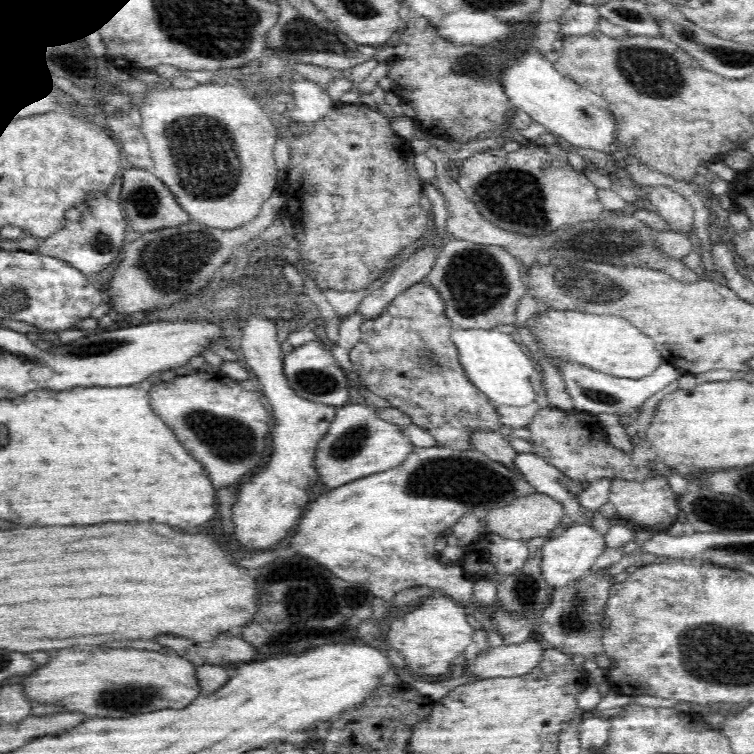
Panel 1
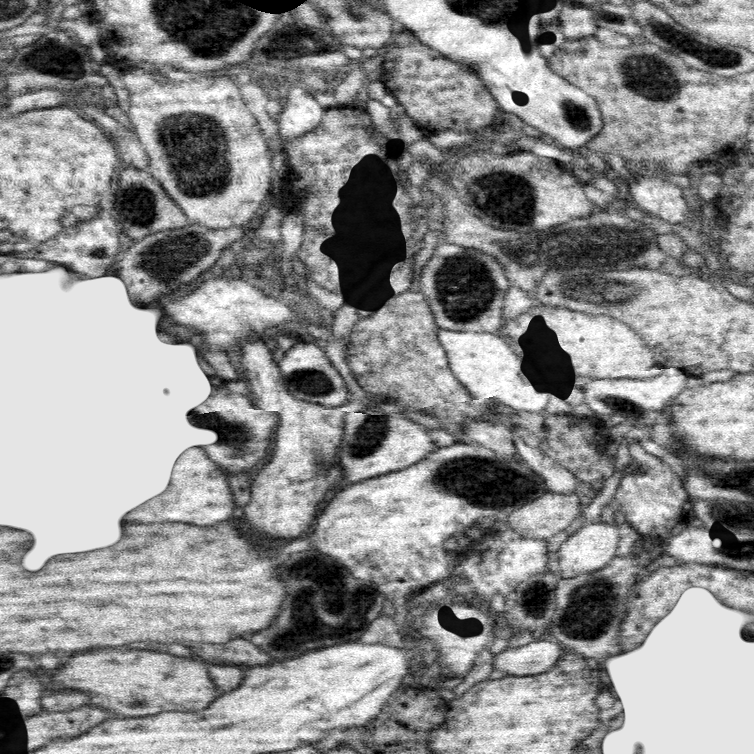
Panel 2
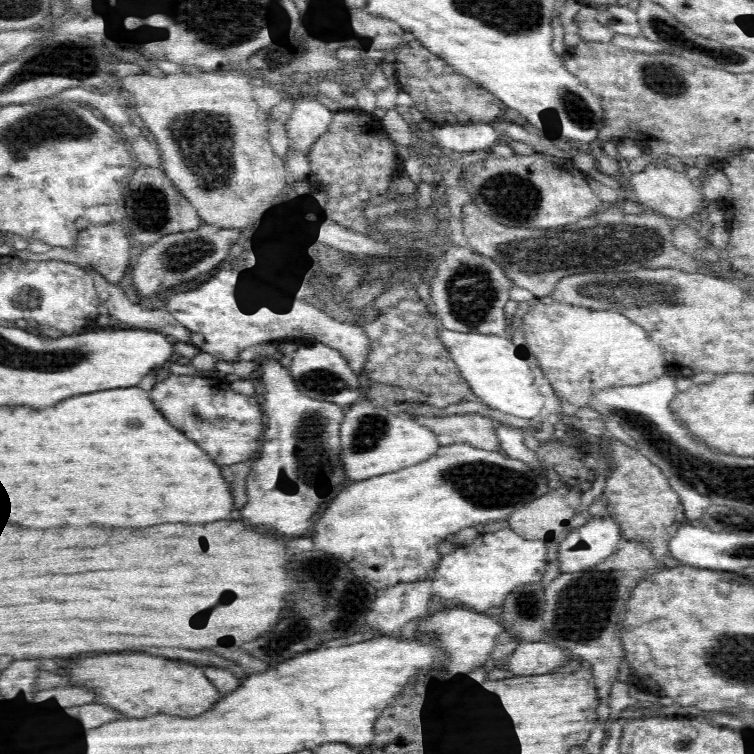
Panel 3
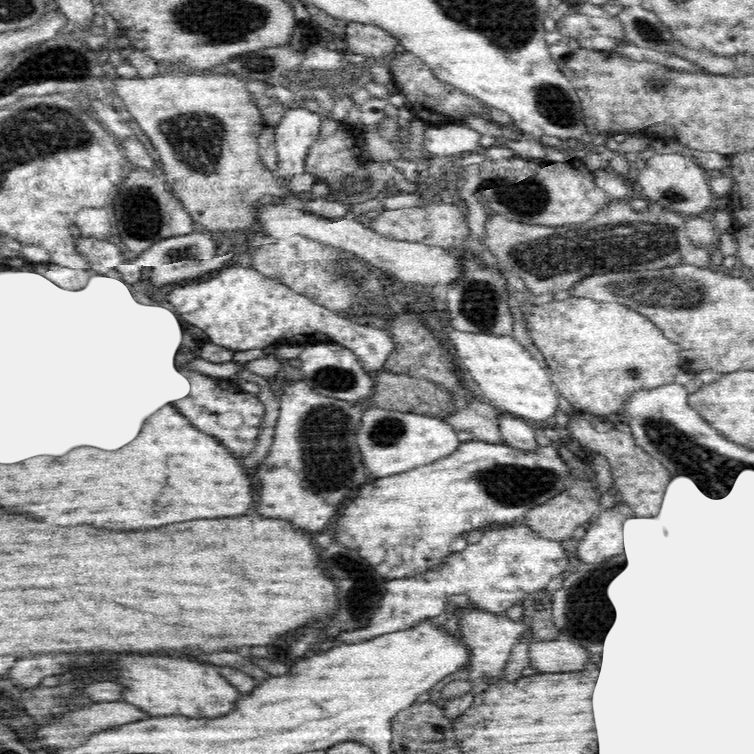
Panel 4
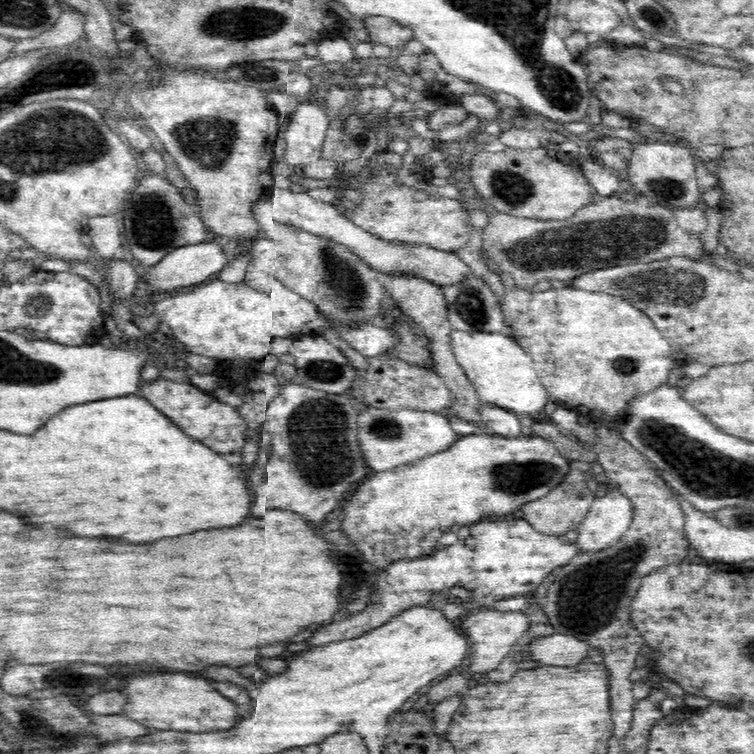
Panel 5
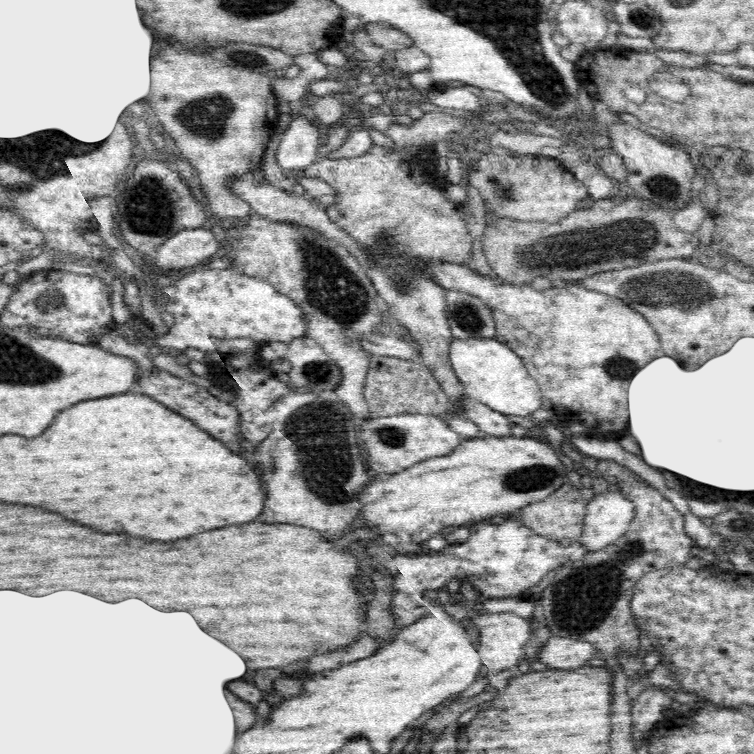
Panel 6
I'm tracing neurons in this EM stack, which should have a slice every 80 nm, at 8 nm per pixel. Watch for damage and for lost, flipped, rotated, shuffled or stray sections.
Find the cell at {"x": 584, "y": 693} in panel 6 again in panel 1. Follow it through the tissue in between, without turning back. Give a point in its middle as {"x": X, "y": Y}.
{"x": 491, "y": 739}

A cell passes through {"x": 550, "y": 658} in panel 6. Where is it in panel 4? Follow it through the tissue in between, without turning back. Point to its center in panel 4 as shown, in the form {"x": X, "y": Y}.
{"x": 562, "y": 655}

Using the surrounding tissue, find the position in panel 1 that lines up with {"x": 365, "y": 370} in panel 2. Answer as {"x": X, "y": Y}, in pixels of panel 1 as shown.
{"x": 374, "y": 369}

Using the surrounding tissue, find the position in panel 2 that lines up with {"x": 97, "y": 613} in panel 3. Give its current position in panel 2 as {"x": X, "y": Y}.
{"x": 106, "y": 612}

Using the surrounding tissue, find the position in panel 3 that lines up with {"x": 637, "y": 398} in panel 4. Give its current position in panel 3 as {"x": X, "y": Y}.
{"x": 626, "y": 401}

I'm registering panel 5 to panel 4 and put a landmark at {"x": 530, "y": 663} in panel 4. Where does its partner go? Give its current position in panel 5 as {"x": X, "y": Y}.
{"x": 520, "y": 657}

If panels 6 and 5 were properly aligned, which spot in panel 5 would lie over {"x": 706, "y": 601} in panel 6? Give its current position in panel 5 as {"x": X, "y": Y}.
{"x": 713, "y": 599}

